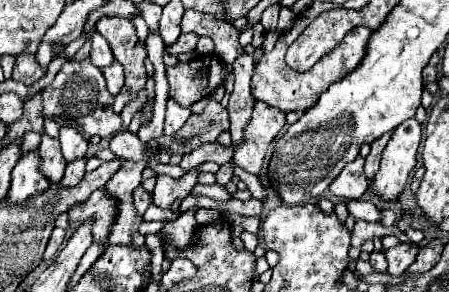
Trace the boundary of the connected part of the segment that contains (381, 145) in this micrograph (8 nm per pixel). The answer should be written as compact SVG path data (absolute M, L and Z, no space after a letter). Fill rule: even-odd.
M388 132L388 134L384 134L382 136L382 140L376 140L376 144L372 144L370 148L370 154L368 154L368 158L366 158L366 166L364 166L364 170L366 170L366 176L368 176L368 180L378 172L378 164L380 164L380 156L382 156L382 150L386 148L386 144L388 144L388 140L390 140L390 136L392 136L392 132Z

